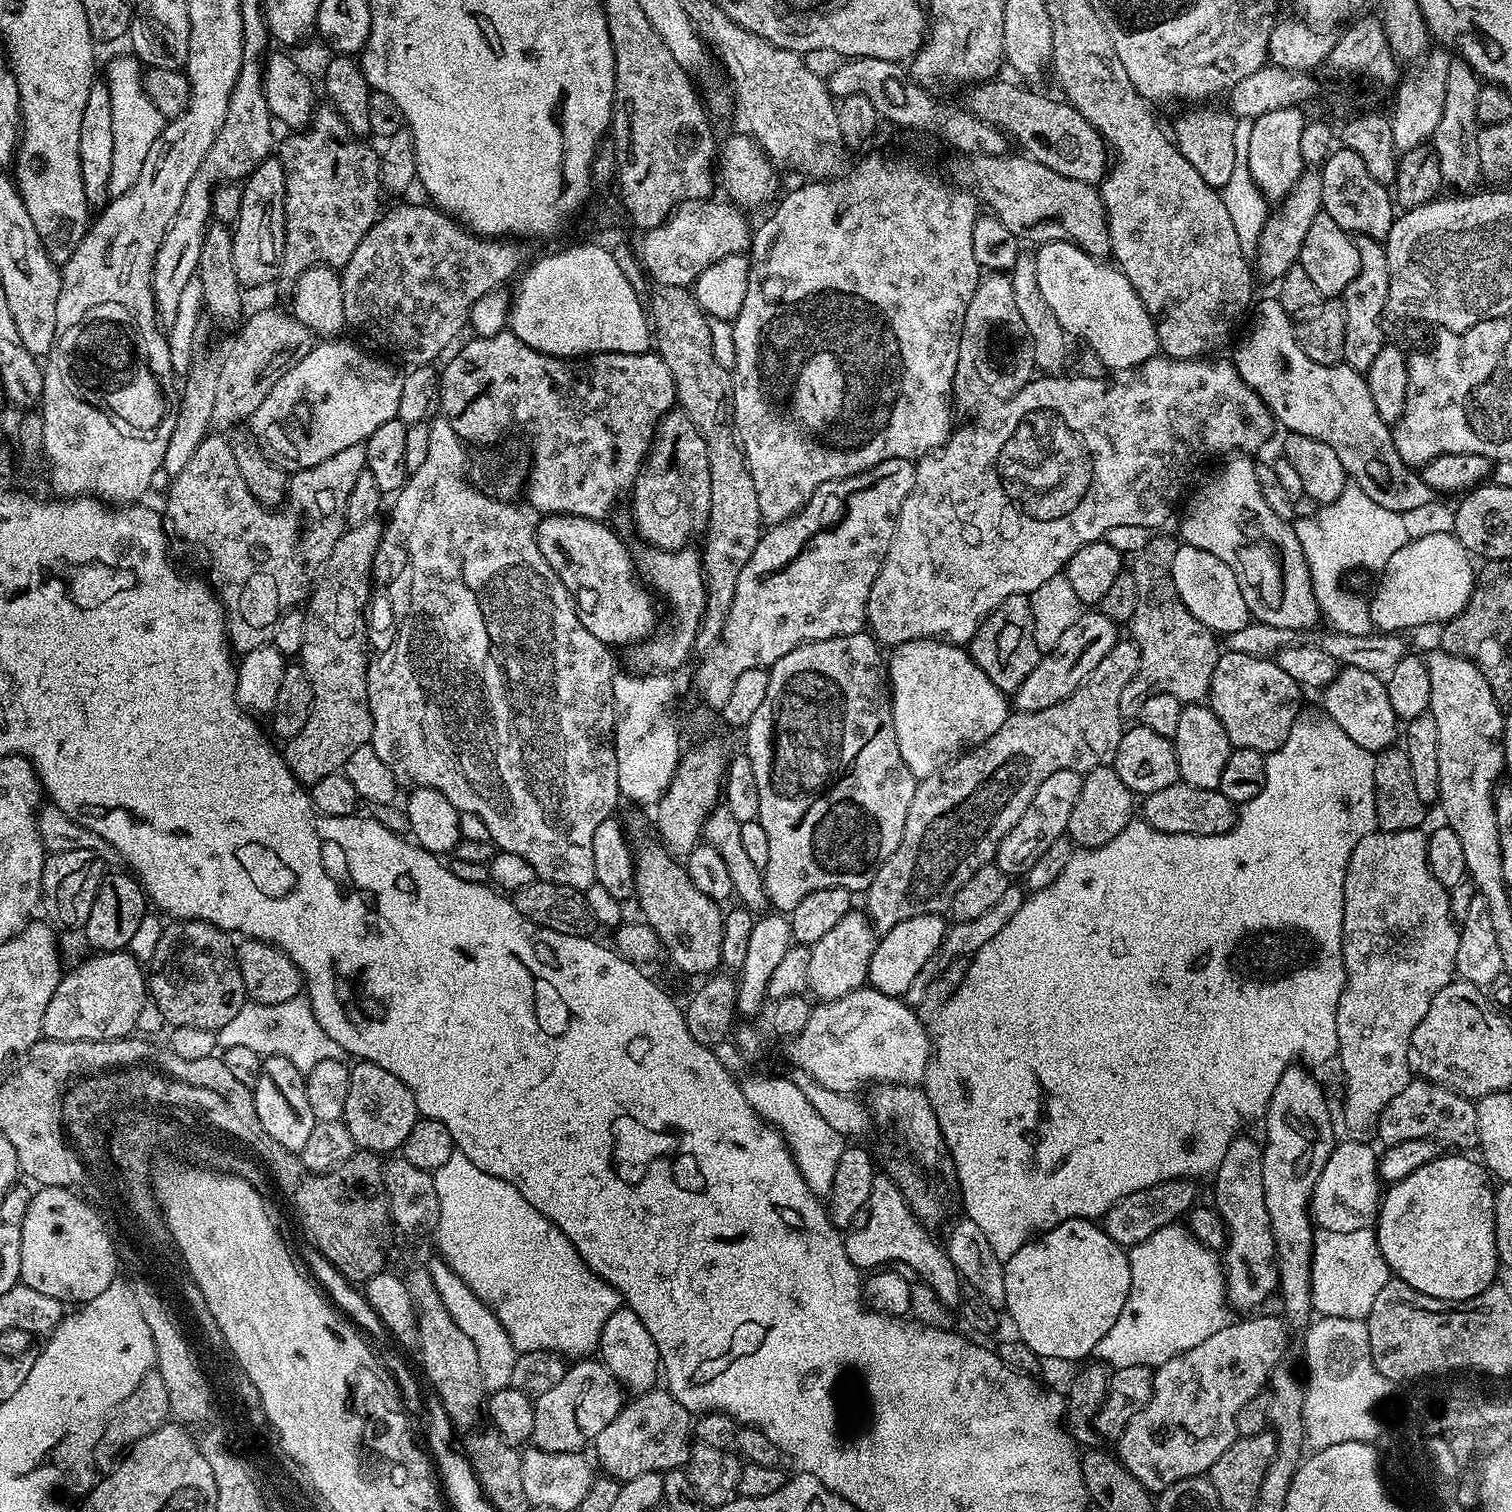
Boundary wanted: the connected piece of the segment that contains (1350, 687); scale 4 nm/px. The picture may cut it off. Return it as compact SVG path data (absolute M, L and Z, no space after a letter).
M1341 667L1334 682L1330 682L1322 690L1322 696L1324 708L1328 711L1325 712L1327 719L1342 726L1342 730L1346 730L1346 735L1358 742L1362 750L1375 754L1397 743L1398 721L1394 714L1394 706L1390 706L1388 685L1381 677L1370 674L1370 670Z

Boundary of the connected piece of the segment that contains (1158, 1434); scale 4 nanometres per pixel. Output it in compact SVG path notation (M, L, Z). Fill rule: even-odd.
M1252 1314L1249 1320L1240 1320L1230 1322L1222 1330L1218 1330L1214 1334L1210 1334L1206 1338L1206 1342L1202 1342L1198 1346L1194 1346L1194 1350L1186 1350L1182 1354L1178 1354L1174 1358L1170 1358L1166 1363L1159 1365L1155 1369L1152 1377L1152 1397L1150 1402L1146 1402L1146 1406L1138 1414L1134 1414L1134 1418L1130 1418L1130 1422L1126 1426L1126 1430L1121 1434L1118 1447L1118 1459L1126 1470L1130 1470L1130 1474L1134 1474L1134 1478L1138 1478L1138 1482L1142 1482L1142 1486L1147 1488L1153 1494L1164 1492L1170 1486L1174 1486L1174 1482L1182 1482L1191 1476L1204 1476L1211 1473L1214 1462L1218 1462L1218 1458L1222 1458L1222 1454L1226 1454L1226 1450L1235 1440L1238 1439L1236 1434L1236 1419L1238 1418L1238 1410L1242 1410L1242 1406L1246 1406L1246 1402L1250 1402L1250 1398L1254 1398L1262 1391L1269 1387L1270 1377L1276 1371L1280 1360L1284 1356L1284 1351L1288 1348L1288 1332L1290 1328L1287 1323L1279 1315L1276 1316L1256 1316L1260 1314Z

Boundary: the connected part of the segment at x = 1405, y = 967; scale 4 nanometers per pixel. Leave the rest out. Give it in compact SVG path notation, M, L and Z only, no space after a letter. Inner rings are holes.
M1420 828L1410 830L1394 830L1393 832L1382 832L1374 830L1366 834L1354 846L1354 854L1350 854L1350 862L1344 879L1344 917L1342 918L1342 958L1346 970L1346 982L1342 990L1342 998L1338 1002L1336 1021L1338 1022L1338 1061L1340 1068L1344 1071L1344 1128L1349 1137L1361 1142L1368 1142L1376 1136L1378 1124L1382 1118L1382 1110L1408 1084L1414 1076L1414 1064L1410 1057L1413 1055L1412 1039L1414 1030L1418 1030L1418 1022L1426 1018L1426 1010L1430 1010L1430 1002L1434 1002L1434 994L1442 990L1442 986L1452 983L1456 976L1456 959L1458 958L1458 942L1460 941L1460 929L1458 921L1452 914L1449 889L1434 878L1434 874L1428 865L1428 838Z

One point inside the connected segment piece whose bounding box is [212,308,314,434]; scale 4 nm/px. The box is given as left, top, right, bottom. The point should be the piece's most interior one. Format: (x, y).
(270, 342)

